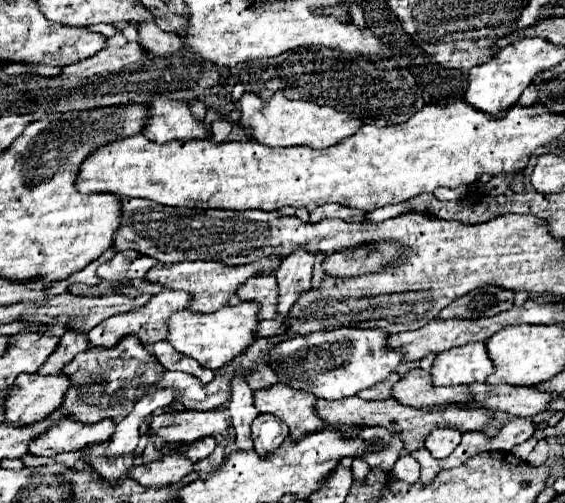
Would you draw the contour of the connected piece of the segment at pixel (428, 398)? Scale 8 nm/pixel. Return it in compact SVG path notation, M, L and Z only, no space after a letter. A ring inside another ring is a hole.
M411 369L399 383L395 383L393 397L411 407L431 407L443 403L473 403L475 399L469 393L467 385L455 387L435 387L431 373L423 369Z

